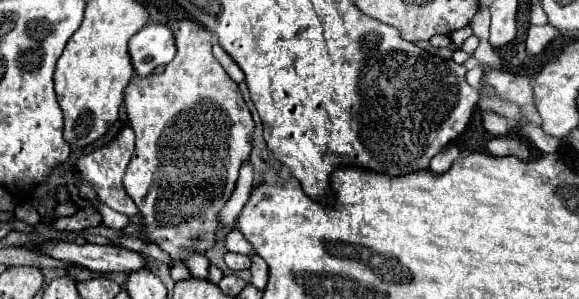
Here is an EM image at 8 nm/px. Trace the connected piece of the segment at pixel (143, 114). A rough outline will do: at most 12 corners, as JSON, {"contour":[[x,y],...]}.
{"contour":[[169,21],[175,59],[125,87],[123,189],[147,239],[215,245],[255,123],[211,53]]}

